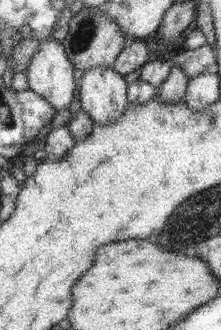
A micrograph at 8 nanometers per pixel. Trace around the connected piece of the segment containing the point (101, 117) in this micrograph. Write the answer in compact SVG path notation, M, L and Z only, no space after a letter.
M96 66L81 76L81 109L91 115L94 124L109 124L123 116L131 104L123 75L111 66Z

